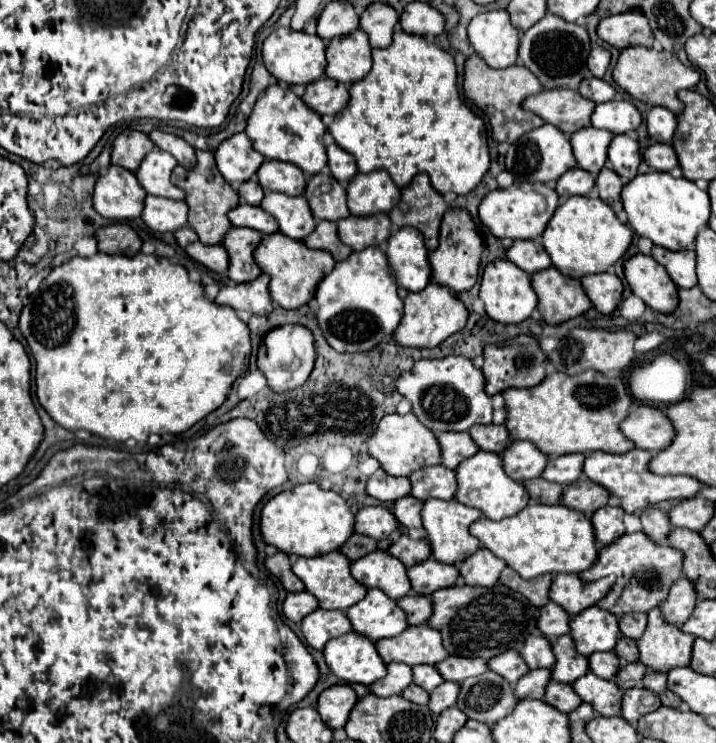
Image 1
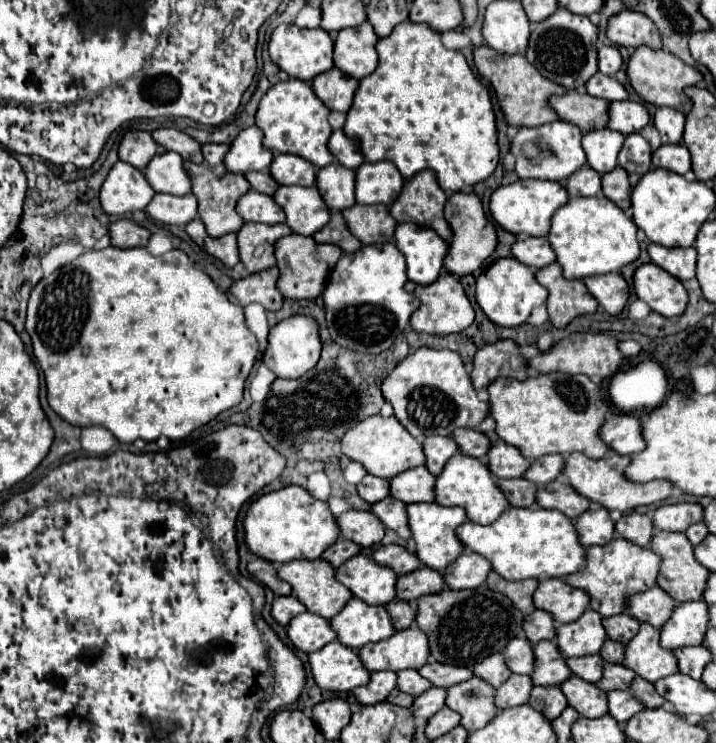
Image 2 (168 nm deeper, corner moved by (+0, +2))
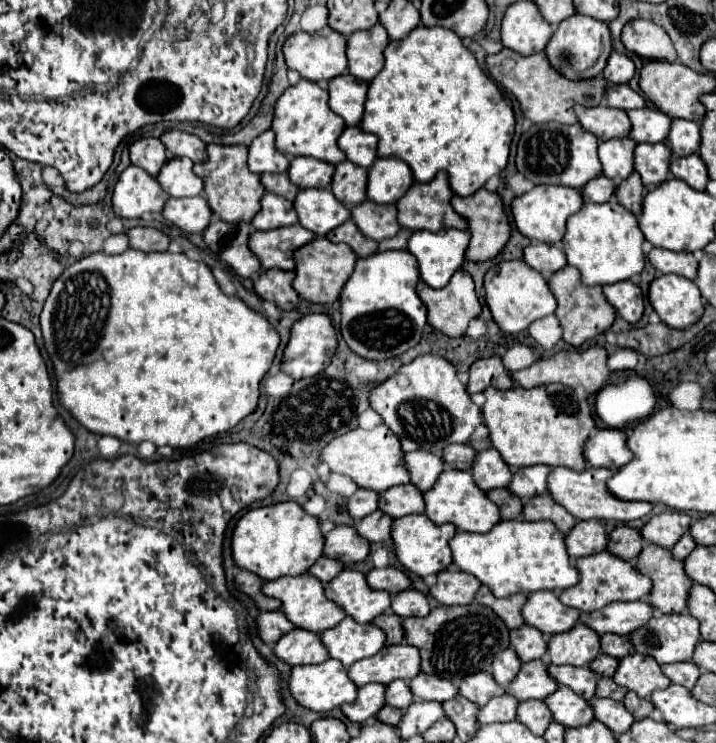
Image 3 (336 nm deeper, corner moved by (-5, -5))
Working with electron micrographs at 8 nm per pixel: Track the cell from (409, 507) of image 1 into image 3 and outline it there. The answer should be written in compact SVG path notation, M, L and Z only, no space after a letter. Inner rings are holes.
M381 510L365 516L355 524L357 532L367 538L369 542L383 542L389 540L389 524L393 524L391 516L385 516Z

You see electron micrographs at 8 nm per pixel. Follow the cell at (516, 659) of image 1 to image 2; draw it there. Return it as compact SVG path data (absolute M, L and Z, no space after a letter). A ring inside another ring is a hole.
M494 653L492 657L486 657L484 661L480 661L478 665L474 665L474 675L484 679L488 685L492 685L494 689L500 687L504 683L504 679L510 677L508 669L504 669L504 661L500 657L500 653Z

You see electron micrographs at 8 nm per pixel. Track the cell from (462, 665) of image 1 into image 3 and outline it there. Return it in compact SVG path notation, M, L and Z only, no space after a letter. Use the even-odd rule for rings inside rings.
M421 672L419 676L415 676L409 682L409 688L411 688L411 692L413 692L415 698L437 700L437 702L451 700L451 698L455 698L459 694L457 692L457 686L451 684L449 680L441 680L437 676L429 676L425 672Z

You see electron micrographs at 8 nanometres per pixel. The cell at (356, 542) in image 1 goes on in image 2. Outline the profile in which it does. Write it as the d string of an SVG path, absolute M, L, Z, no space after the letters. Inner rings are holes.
M338 539L336 543L332 543L322 555L320 559L328 561L334 569L340 567L344 561L348 561L350 557L354 557L356 553L360 553L360 547L358 545L352 545L350 541L344 541L344 539Z

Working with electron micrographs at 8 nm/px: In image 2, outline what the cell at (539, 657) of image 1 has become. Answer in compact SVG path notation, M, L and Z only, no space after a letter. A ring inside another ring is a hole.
M526 637L512 639L504 649L504 663L512 673L528 675L532 673L532 645L528 645Z

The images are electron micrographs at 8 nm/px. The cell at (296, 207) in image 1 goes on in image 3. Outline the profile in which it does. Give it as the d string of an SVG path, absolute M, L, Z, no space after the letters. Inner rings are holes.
M327 188L301 190L295 196L293 206L299 216L299 224L317 236L325 236L351 216L349 208L343 206Z

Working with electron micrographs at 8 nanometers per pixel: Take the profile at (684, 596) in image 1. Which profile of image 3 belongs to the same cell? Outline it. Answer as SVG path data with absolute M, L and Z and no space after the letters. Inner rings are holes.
M645 600L635 602L613 602L597 612L591 612L589 616L581 616L579 622L591 626L595 632L605 634L631 634L641 624L647 624L655 616L655 610Z

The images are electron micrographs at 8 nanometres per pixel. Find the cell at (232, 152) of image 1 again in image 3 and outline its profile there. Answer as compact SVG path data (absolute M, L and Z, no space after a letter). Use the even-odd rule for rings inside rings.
M271 130L263 132L257 136L251 146L249 146L249 158L247 166L255 174L265 174L265 172L285 172L289 168L289 158L281 152L275 150L273 146L275 134Z

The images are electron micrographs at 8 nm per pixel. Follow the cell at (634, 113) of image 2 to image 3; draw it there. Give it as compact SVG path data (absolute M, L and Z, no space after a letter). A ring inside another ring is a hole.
M641 108L641 110L627 110L631 120L629 138L635 142L663 142L669 132L671 118L655 108Z

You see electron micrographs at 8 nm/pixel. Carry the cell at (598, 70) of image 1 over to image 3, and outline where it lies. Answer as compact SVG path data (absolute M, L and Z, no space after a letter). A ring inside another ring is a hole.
M611 52L607 66L603 70L605 80L611 84L627 84L633 78L633 74L635 74L635 64L625 54Z

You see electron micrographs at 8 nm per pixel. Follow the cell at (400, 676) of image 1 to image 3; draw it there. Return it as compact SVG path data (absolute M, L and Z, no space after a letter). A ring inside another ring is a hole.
M367 684L365 688L359 688L357 700L343 704L343 714L357 724L367 722L369 718L377 716L377 712L385 706L385 688L383 684Z

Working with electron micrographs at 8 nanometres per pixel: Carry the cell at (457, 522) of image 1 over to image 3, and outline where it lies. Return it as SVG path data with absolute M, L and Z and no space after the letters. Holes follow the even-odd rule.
M413 514L413 516L403 516L401 520L393 520L393 532L391 538L397 544L395 552L401 564L417 574L417 576L427 576L427 574L437 574L447 570L453 564L453 556L449 552L449 540L455 536L457 528L453 524L437 526L433 524L425 514Z

